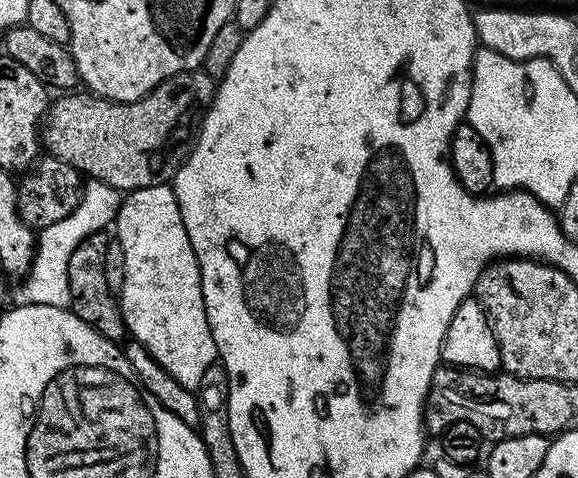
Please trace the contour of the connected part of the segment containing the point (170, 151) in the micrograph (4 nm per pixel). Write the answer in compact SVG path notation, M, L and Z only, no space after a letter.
M199 68L180 72L160 83L148 96L131 102L113 102L89 92L66 92L49 103L40 126L40 142L49 157L64 160L87 179L108 184L119 192L164 186L173 183L175 172L193 150L202 120L214 101L215 89L214 77Z

